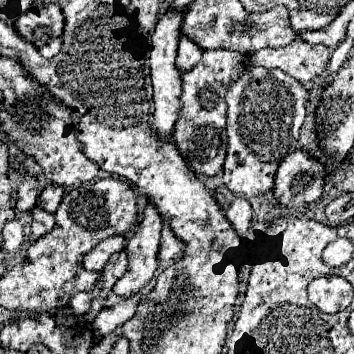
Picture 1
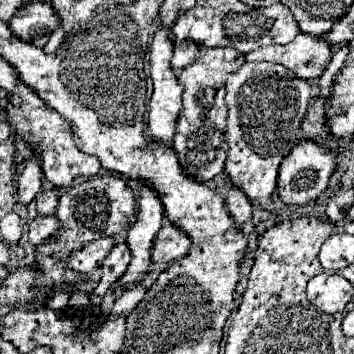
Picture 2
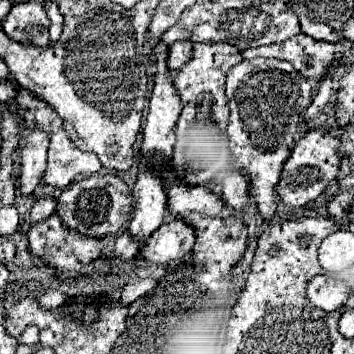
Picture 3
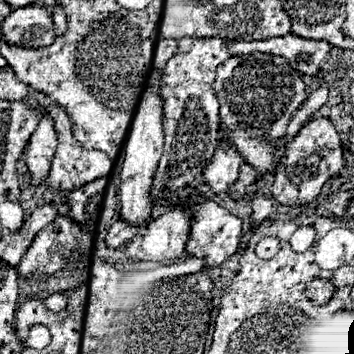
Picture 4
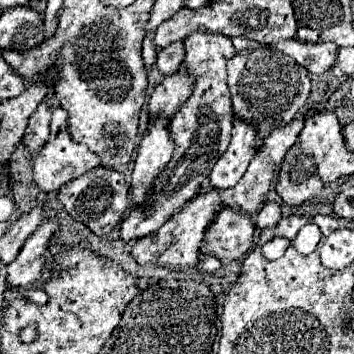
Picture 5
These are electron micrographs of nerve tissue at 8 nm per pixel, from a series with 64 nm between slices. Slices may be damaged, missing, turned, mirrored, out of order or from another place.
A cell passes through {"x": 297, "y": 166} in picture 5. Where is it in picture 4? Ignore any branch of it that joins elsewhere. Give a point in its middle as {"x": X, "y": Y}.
{"x": 317, "y": 156}

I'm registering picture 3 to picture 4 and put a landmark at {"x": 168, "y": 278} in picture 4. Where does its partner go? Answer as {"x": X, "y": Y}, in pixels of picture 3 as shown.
{"x": 177, "y": 280}

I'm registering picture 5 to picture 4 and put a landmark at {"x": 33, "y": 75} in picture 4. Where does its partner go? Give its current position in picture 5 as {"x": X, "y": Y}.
{"x": 28, "y": 74}

